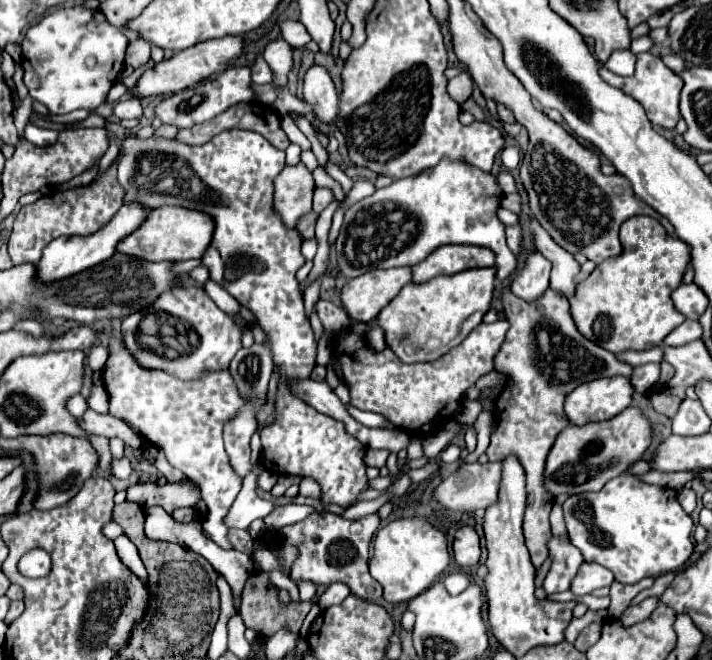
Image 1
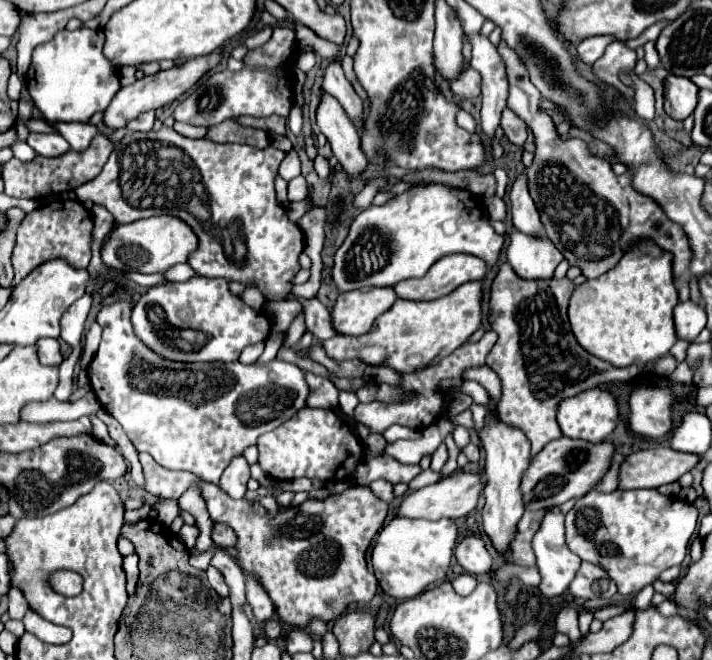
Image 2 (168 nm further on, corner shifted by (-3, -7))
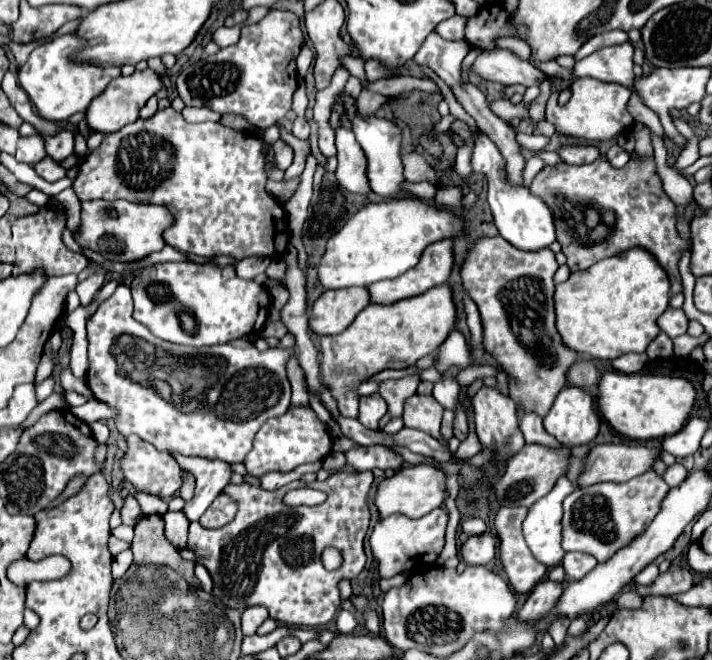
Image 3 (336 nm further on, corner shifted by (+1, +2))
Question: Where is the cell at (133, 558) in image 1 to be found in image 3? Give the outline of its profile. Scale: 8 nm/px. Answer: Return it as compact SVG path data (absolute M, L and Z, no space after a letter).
M131 549L121 551L121 553L113 559L113 563L111 563L113 577L115 577L115 579L119 579L119 577L121 577L129 567L131 567L131 563L133 563L133 553L131 553Z

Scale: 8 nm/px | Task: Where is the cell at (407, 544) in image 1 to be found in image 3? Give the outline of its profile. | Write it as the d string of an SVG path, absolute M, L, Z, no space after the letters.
M443 507L431 511L419 519L409 519L405 515L391 515L381 519L371 533L371 551L379 561L379 575L393 577L403 569L411 569L415 563L435 563L443 545L445 545L445 527L449 515Z

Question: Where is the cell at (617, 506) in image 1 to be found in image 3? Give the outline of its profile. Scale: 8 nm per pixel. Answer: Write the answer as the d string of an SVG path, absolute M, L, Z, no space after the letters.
M649 469L625 483L597 483L573 491L563 501L563 549L589 553L603 563L653 521L653 515L659 511L661 499L667 491L669 485L655 473L655 469Z

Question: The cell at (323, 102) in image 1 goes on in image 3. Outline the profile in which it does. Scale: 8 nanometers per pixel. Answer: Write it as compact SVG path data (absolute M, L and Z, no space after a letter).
M337 129L337 181L351 193L371 193L367 179L367 157L349 129Z

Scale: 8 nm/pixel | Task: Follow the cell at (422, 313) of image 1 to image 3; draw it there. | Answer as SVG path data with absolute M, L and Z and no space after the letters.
M437 285L429 289L427 293L421 293L417 297L409 297L399 301L397 305L367 305L357 319L339 335L329 335L319 339L319 367L321 367L321 385L329 389L333 399L337 401L337 409L345 417L357 417L357 405L359 405L359 385L365 383L369 377L383 369L405 369L415 365L421 357L431 355L437 351L437 347L447 339L451 329L455 327L455 305L451 301L451 289L449 285Z

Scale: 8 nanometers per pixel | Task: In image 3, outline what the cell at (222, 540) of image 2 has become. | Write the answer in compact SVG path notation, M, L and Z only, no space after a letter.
M221 493L209 507L209 511L205 511L205 515L199 519L199 523L205 529L219 529L223 525L227 525L229 521L233 521L237 513L237 505L235 501L231 501L229 497L225 497L225 493Z

